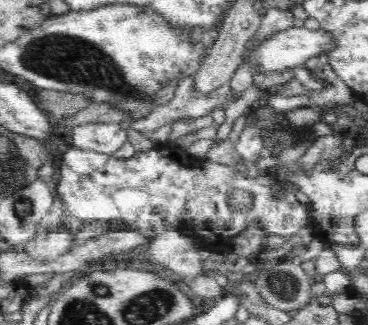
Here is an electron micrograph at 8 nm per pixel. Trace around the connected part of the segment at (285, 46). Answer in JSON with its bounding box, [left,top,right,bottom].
[244,26,339,73]

